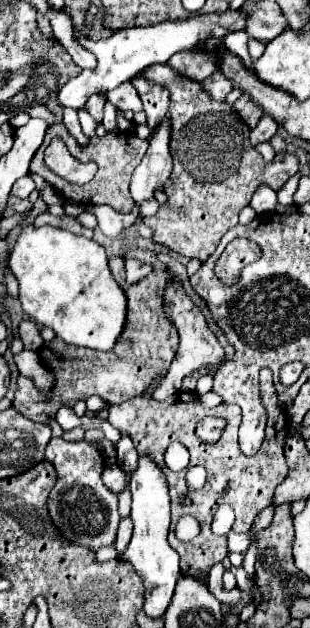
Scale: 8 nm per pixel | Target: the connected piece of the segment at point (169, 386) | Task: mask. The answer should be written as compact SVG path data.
M178 279L168 287L164 305L166 305L166 317L172 319L172 323L176 325L176 329L180 333L180 349L178 349L178 353L176 353L172 365L170 365L168 375L160 381L160 385L152 393L152 399L156 399L156 401L164 401L166 397L178 393L180 387L182 387L184 377L192 375L194 371L198 371L202 367L210 367L212 369L210 375L214 375L220 369L220 361L224 359L224 349L220 347L216 335L208 329L208 323L206 323L202 311L190 301L190 297L186 295L186 291L184 291L184 287L180 285Z

